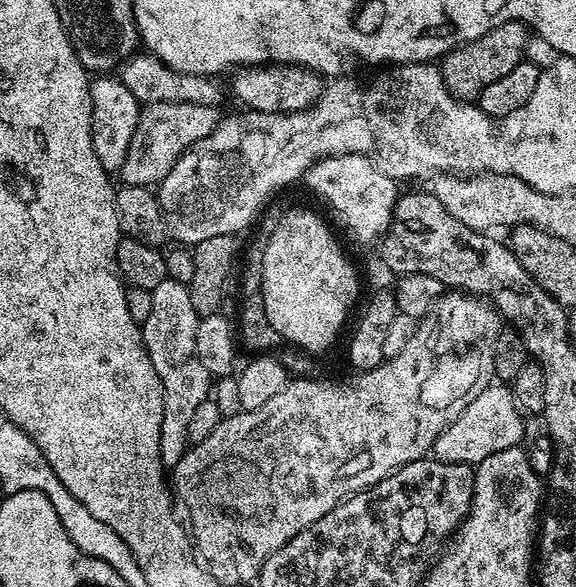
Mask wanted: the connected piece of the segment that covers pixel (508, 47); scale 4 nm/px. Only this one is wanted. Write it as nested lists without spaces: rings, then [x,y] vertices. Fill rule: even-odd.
[[[508,22],[487,32],[480,39],[451,50],[439,63],[448,91],[461,100],[479,99],[480,93],[490,84],[494,84],[494,80],[506,76],[519,62],[525,61],[529,37],[529,27]]]

